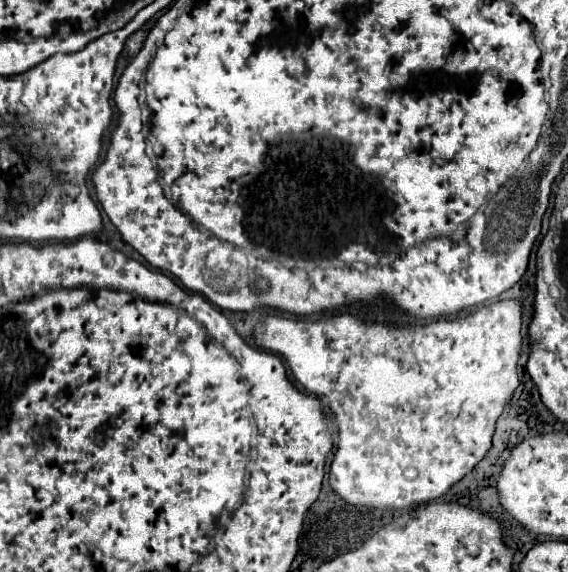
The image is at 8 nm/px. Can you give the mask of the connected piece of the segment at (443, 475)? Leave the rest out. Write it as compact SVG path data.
M513 299L491 303L473 311L467 317L447 319L441 317L435 323L398 325L365 325L355 321L355 317L340 314L322 314L308 318L295 318L282 315L278 311L268 311L261 325L255 327L255 343L285 357L295 379L311 393L327 395L329 405L337 415L339 421L339 447L335 451L335 459L331 463L329 471L329 483L331 487L351 505L369 505L377 509L403 509L403 507L415 507L423 501L431 501L441 497L453 483L457 483L463 475L467 475L489 451L491 437L495 431L495 421L503 413L503 407L507 399L513 395L513 391L519 385L517 375L517 359L519 359L519 347L521 347L521 305Z

